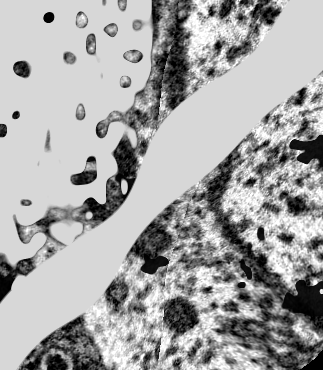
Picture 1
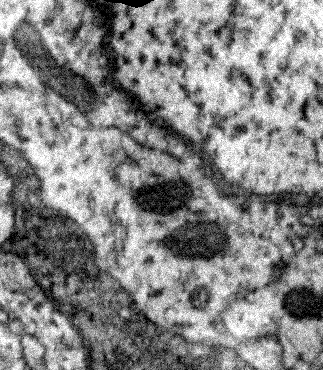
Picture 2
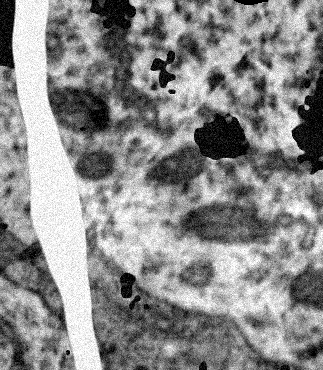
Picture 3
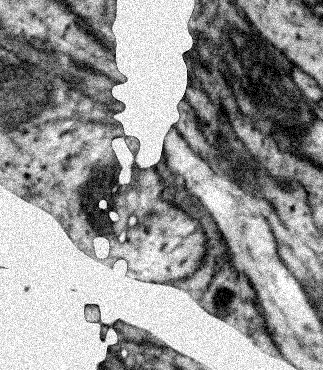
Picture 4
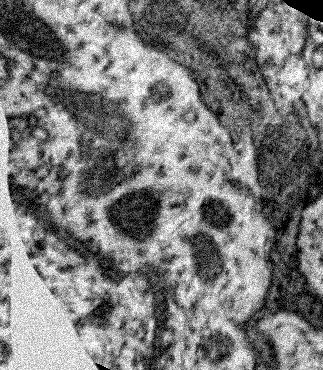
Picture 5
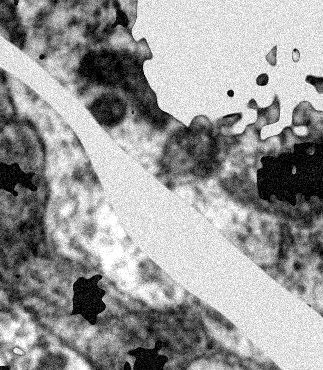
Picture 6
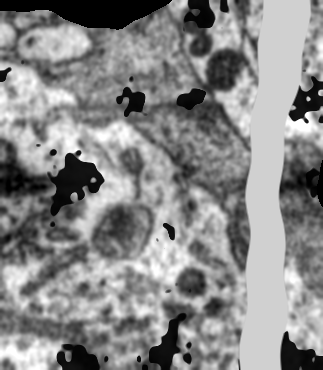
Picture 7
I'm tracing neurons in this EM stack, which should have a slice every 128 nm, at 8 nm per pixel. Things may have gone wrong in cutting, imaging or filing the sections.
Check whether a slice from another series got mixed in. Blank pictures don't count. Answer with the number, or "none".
4

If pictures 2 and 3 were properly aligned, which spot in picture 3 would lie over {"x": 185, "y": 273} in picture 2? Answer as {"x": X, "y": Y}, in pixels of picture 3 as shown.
{"x": 176, "y": 257}

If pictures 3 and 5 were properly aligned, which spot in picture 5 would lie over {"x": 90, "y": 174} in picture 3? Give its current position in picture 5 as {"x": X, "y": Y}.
{"x": 233, "y": 208}

